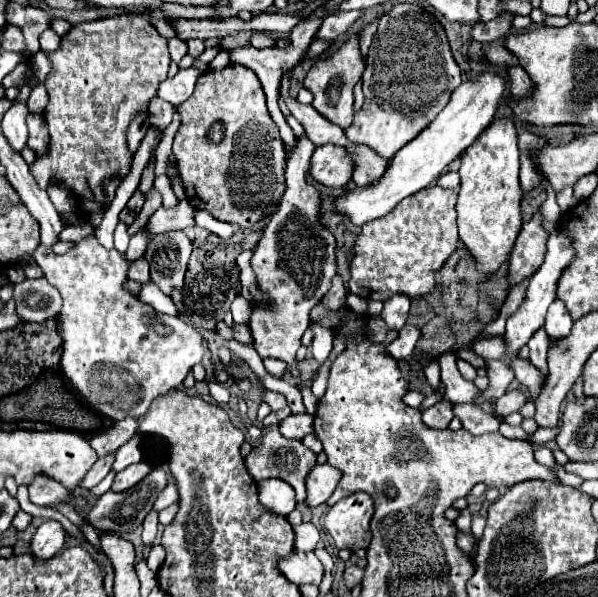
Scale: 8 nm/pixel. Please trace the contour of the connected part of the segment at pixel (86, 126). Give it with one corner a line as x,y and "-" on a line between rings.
104,17
74,25
62,37
60,47
48,53
48,59
52,63
52,71
48,73
44,85
48,89
50,103
44,111
44,119
48,121
50,129
50,147
46,155
36,157
30,173
42,189
48,189
48,183
54,179
66,183
78,195
78,213
88,219
96,209
104,207
104,179
108,175
126,177
130,171
132,155
126,145
126,127
138,111
148,107
148,103
156,97
160,81
164,81
168,75
172,61
168,41
160,37
144,17

